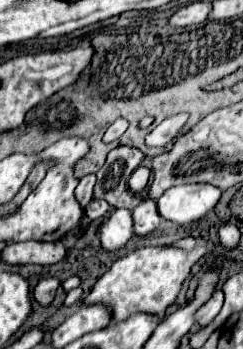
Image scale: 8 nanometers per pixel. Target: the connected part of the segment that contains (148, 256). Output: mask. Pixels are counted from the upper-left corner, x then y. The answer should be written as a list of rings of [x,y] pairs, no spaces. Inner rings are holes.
[[[181,238],[171,246],[139,248],[131,254],[113,262],[113,266],[97,280],[91,294],[83,298],[83,304],[105,304],[113,310],[113,322],[127,320],[135,312],[147,312],[163,322],[165,310],[175,302],[183,280],[189,276],[191,266],[205,254],[211,252],[213,244],[207,238]]]

